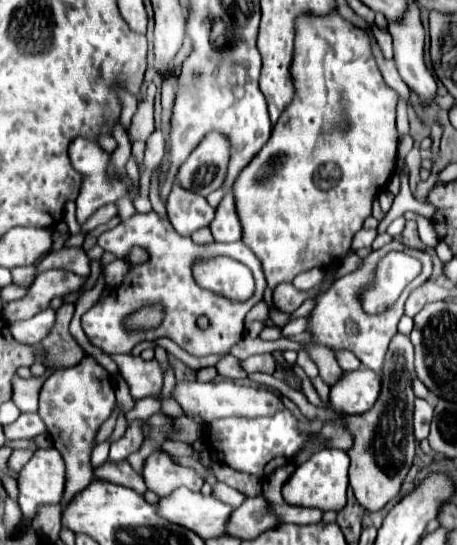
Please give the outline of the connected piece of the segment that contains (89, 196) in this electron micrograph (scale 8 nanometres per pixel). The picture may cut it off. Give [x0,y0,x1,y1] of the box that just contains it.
[68,138,126,224]

